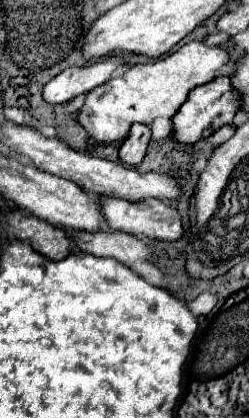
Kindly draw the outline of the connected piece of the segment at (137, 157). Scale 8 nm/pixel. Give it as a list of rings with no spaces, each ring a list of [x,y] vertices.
[[[133,125],[131,127],[131,135],[123,141],[121,149],[119,149],[119,157],[125,165],[137,167],[143,157],[145,157],[145,149],[149,145],[151,139],[151,127],[147,125]]]

